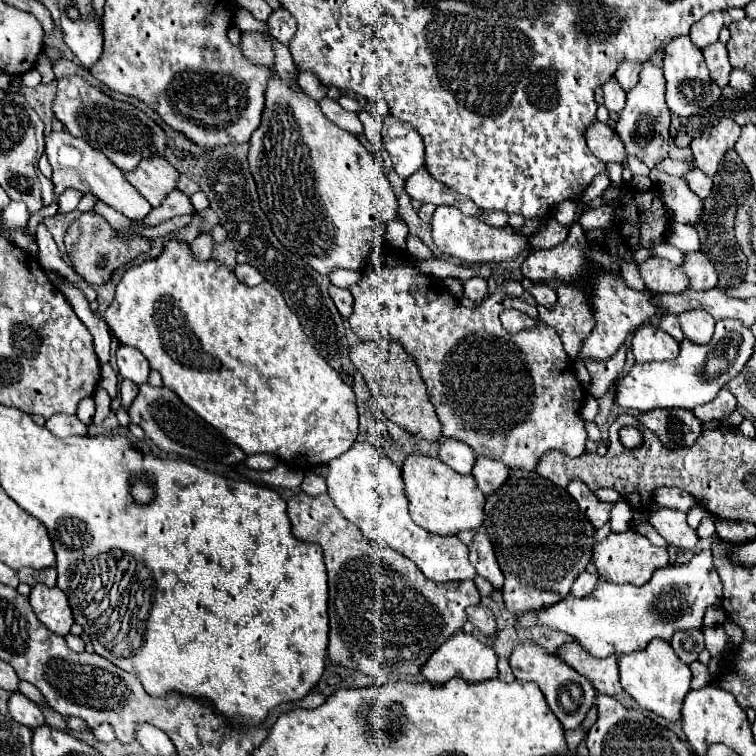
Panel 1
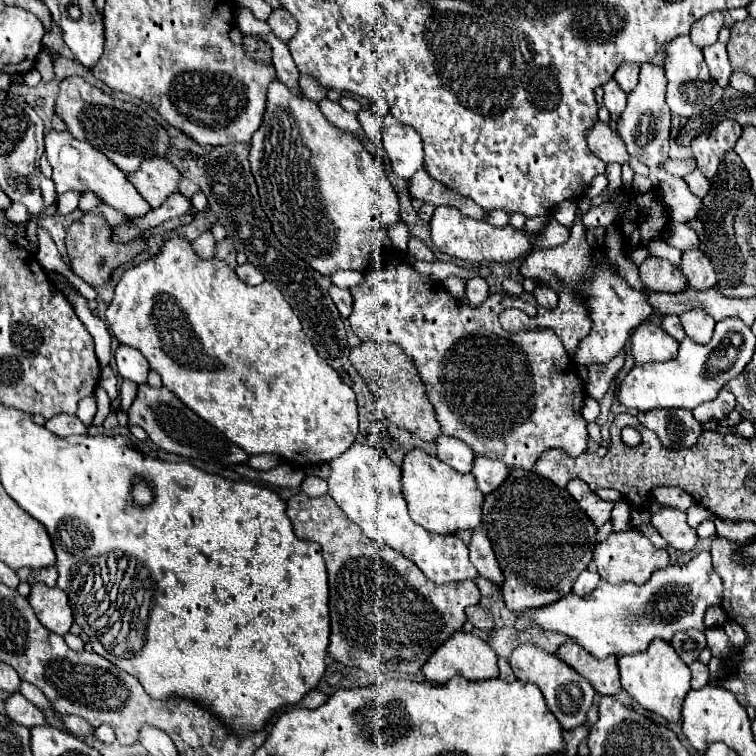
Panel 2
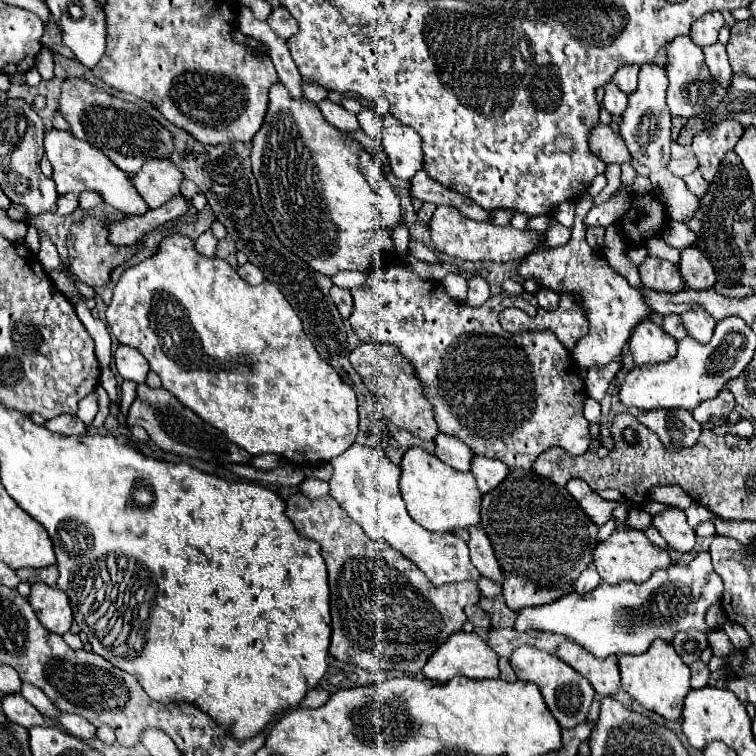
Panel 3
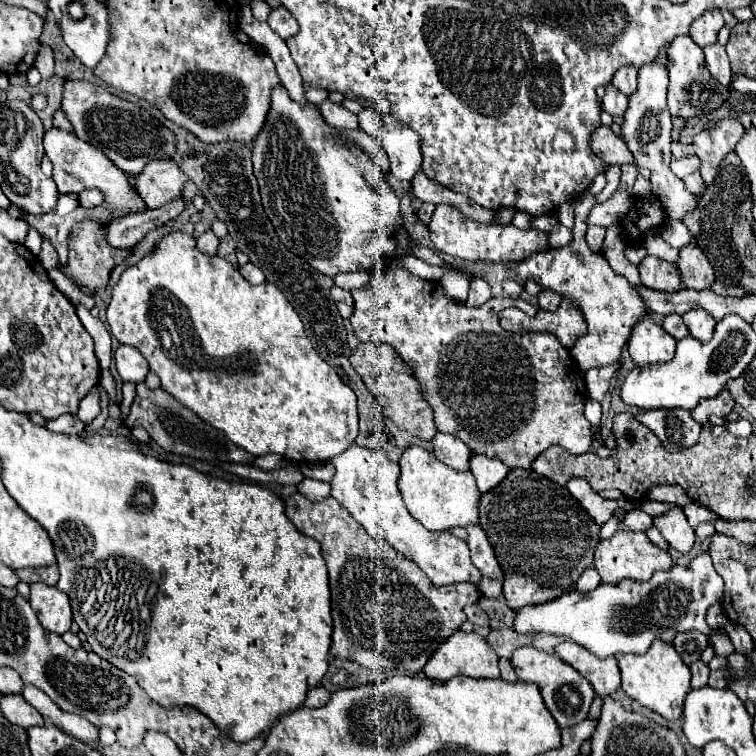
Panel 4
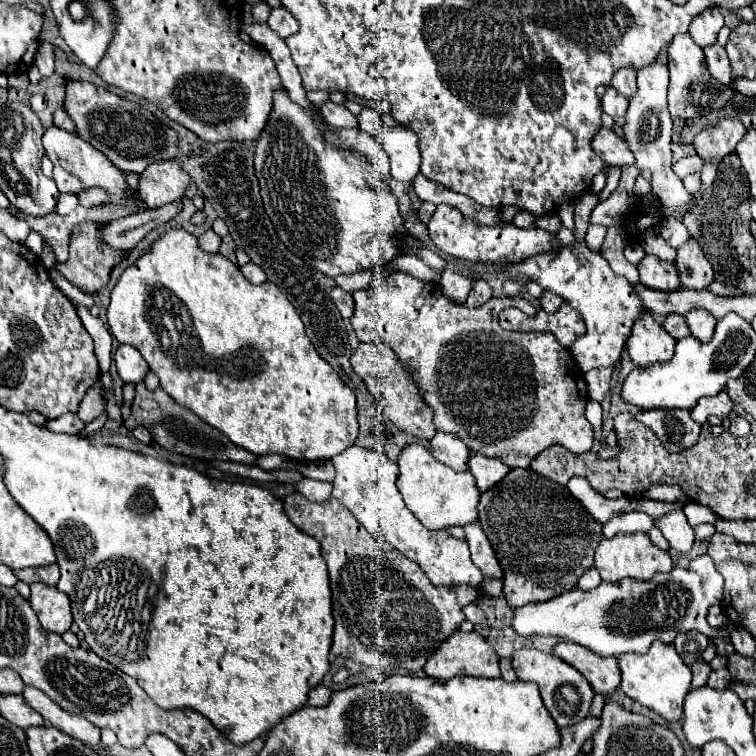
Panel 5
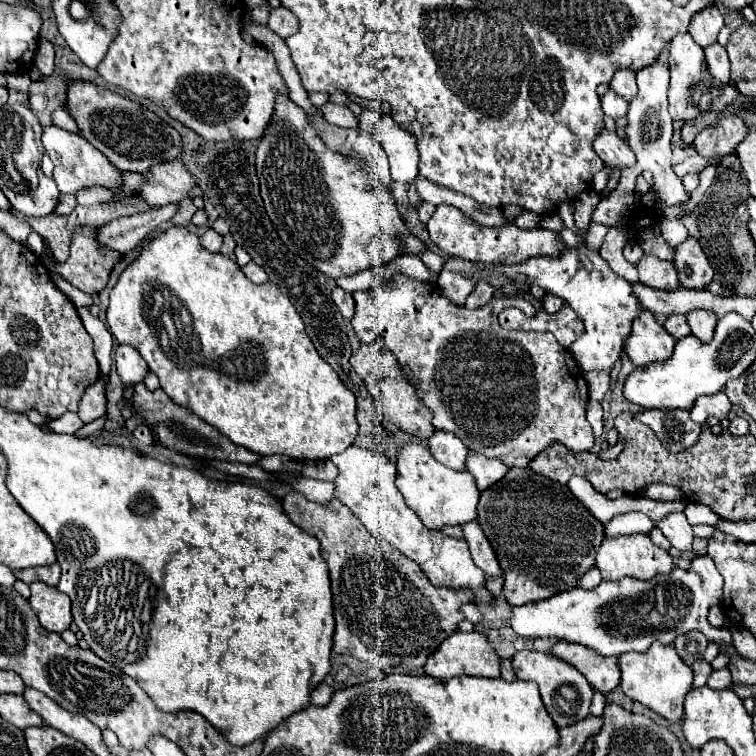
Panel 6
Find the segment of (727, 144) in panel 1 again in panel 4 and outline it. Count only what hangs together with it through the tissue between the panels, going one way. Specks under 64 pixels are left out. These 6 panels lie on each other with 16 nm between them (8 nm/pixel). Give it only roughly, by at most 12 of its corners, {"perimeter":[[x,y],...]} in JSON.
{"perimeter":[[736,118],[694,136],[702,180],[714,182],[718,164],[734,150],[746,128]]}

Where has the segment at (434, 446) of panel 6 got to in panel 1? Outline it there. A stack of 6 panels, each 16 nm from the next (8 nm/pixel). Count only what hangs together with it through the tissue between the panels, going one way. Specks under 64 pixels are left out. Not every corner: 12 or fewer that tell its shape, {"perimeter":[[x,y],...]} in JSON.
{"perimeter":[[438,440],[438,458],[460,474],[470,474],[476,460],[460,440]]}

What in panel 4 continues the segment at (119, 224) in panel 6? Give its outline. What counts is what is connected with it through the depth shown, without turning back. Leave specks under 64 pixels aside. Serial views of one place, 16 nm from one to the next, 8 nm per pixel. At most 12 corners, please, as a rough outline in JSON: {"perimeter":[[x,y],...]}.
{"perimeter":[[184,202],[128,214],[104,228],[114,248],[134,248],[150,230],[170,222]]}

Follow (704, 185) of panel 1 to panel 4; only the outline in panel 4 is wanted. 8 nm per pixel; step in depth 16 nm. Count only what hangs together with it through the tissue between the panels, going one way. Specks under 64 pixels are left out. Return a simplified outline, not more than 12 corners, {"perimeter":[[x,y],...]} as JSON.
{"perimeter":[[700,172],[684,178],[686,190],[700,194],[704,184]]}

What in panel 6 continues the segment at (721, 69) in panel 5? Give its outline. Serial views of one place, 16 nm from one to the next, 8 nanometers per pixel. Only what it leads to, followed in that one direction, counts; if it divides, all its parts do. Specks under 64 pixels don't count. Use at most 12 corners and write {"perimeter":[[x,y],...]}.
{"perimeter":[[720,44],[704,48],[710,74],[728,82],[730,66],[726,48]]}

